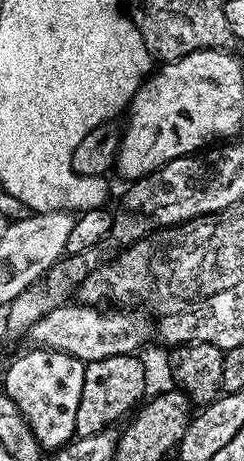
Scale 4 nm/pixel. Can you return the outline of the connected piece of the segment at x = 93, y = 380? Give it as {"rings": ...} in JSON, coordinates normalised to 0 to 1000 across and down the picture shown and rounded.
{"rings":[[[549,768],[471,777],[406,777],[389,785],[352,790],[340,863],[324,863],[324,889],[307,898],[316,946],[369,946],[418,935],[414,911],[480,911],[492,902],[512,900],[525,905],[582,874],[598,857],[594,798],[578,792],[570,774],[574,770]]]}

